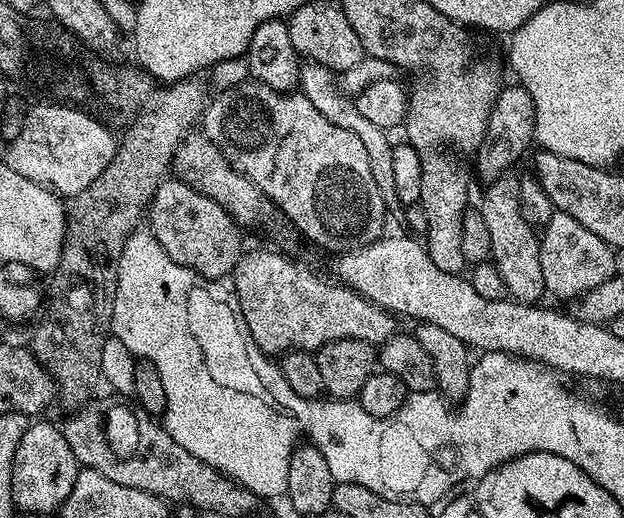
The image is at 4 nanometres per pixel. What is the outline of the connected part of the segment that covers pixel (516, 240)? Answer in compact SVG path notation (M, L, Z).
M512 178L495 179L493 183L487 184L483 188L484 200L478 203L478 210L482 213L482 221L486 221L490 229L491 262L496 264L498 273L502 273L502 281L506 281L509 296L518 303L535 304L546 295L542 281L540 236L522 217L520 179Z

